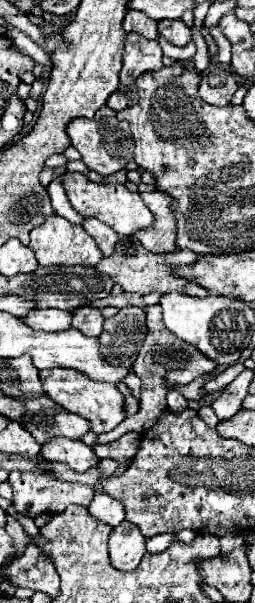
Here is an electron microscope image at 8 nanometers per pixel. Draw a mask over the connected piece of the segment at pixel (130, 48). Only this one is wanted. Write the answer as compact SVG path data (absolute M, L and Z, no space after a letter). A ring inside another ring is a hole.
M130 33L124 49L124 67L120 71L120 85L128 87L130 79L144 71L156 71L162 67L162 49L156 39L144 39L142 35Z

